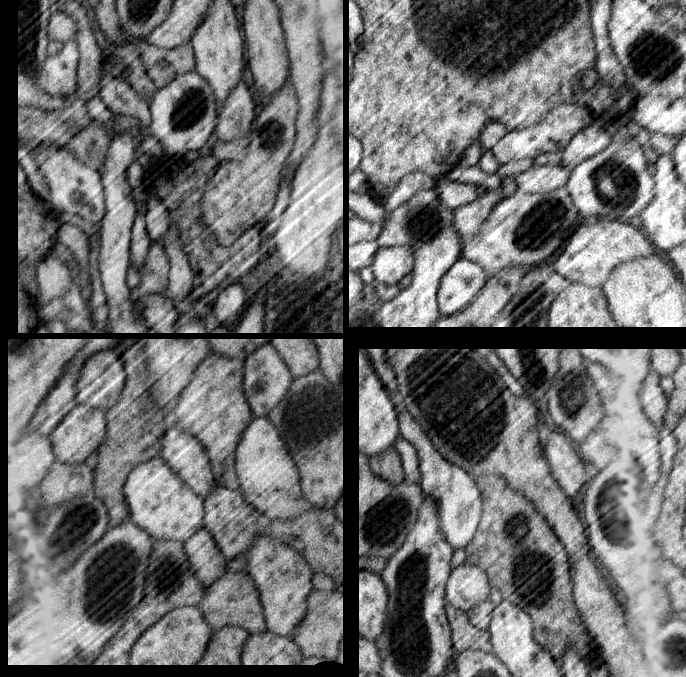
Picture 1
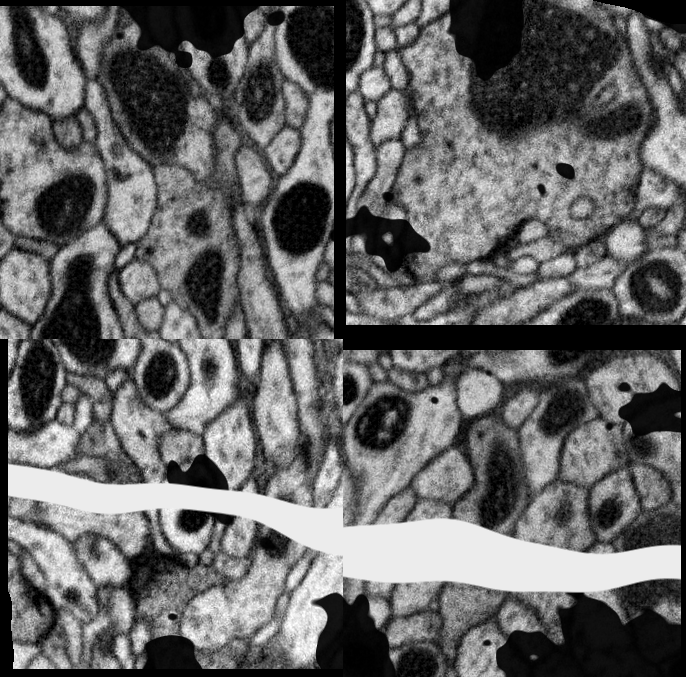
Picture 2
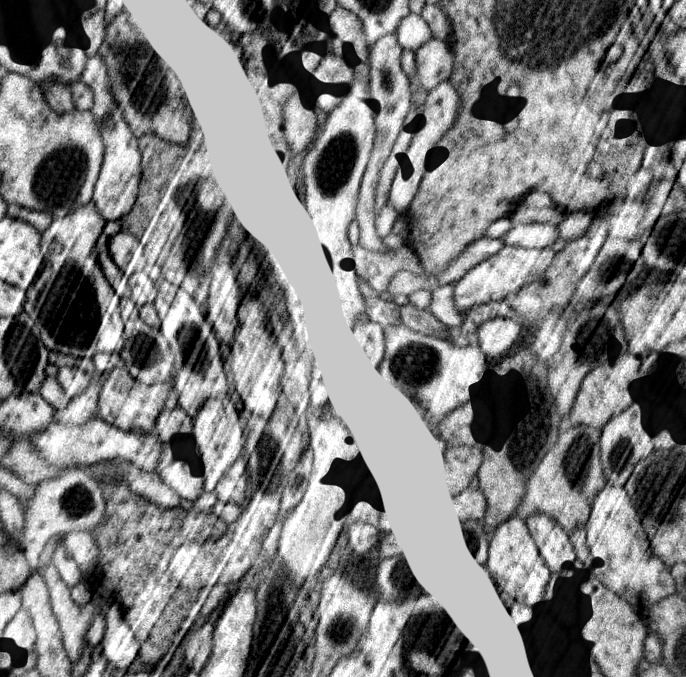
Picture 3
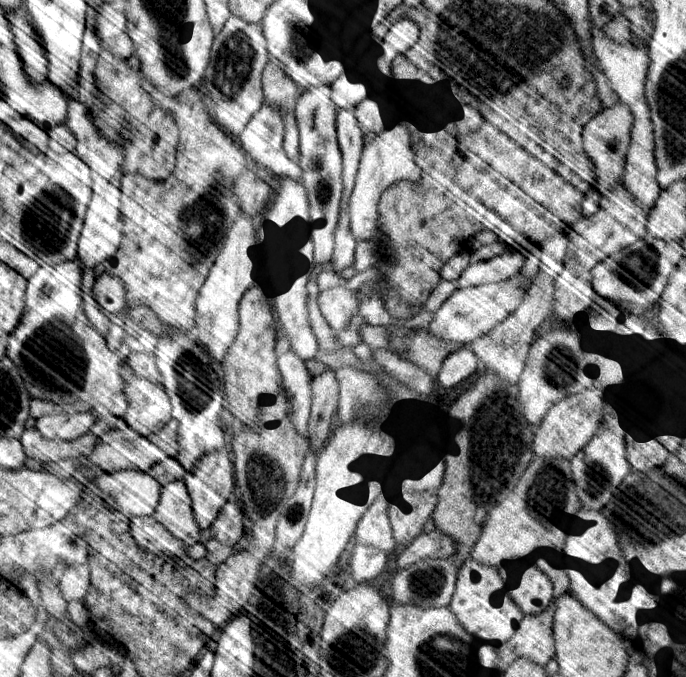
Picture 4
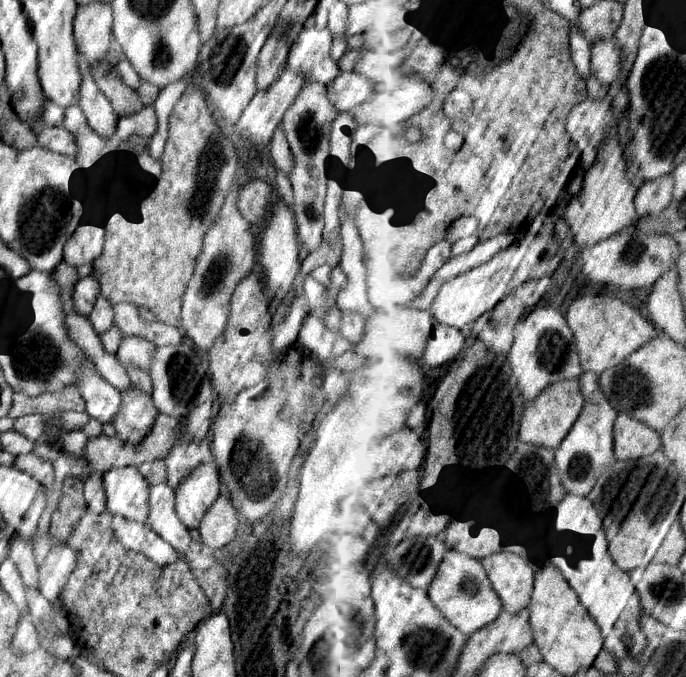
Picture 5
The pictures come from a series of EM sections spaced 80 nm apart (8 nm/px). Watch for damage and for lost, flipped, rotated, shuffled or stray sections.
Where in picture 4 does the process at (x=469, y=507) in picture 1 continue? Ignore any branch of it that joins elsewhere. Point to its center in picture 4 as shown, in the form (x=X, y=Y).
(x=103, y=234)

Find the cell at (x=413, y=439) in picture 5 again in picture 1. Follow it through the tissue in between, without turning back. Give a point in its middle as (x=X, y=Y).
(x=102, y=381)

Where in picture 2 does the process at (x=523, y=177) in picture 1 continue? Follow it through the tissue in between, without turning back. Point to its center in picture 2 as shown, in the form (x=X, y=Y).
(x=601, y=276)

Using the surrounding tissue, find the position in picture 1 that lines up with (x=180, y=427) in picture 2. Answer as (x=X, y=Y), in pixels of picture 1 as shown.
(x=167, y=45)

